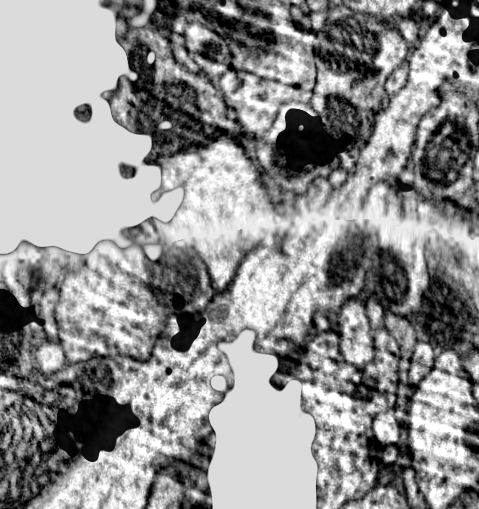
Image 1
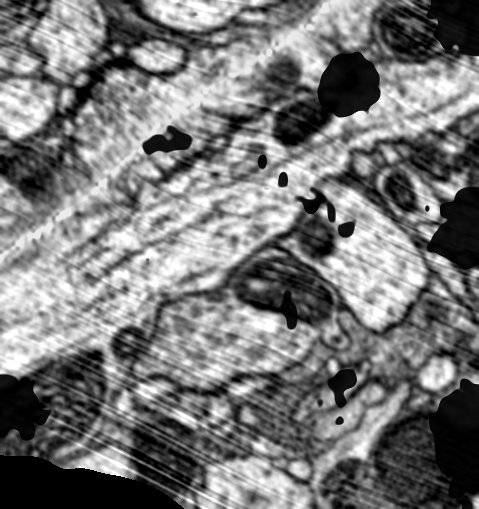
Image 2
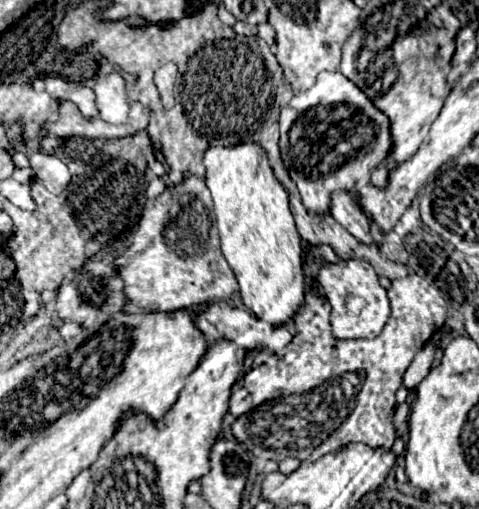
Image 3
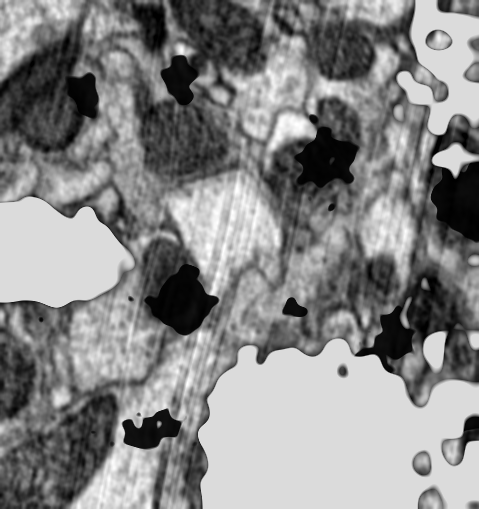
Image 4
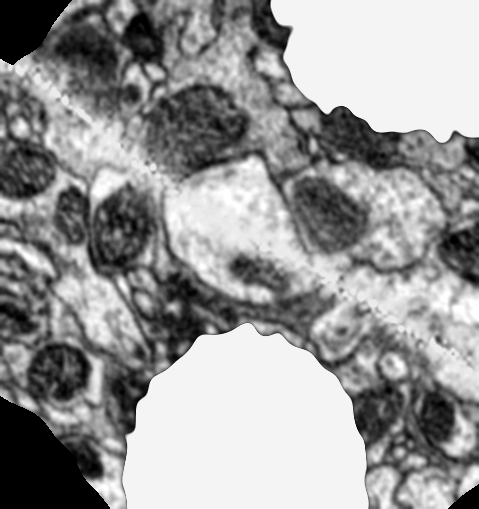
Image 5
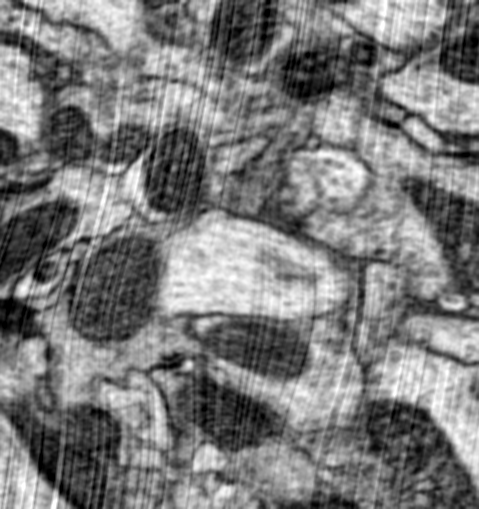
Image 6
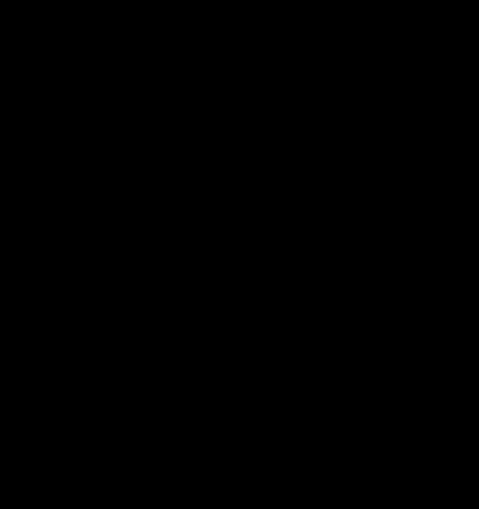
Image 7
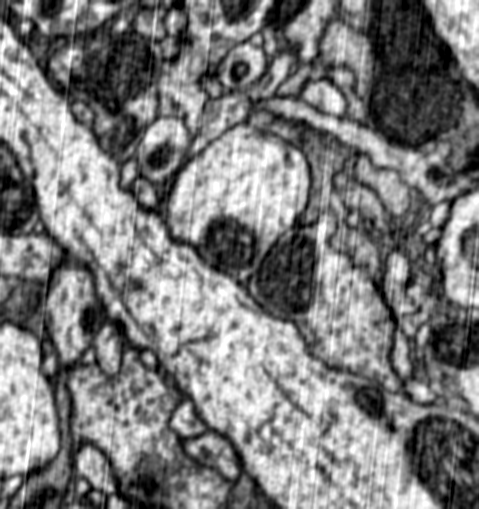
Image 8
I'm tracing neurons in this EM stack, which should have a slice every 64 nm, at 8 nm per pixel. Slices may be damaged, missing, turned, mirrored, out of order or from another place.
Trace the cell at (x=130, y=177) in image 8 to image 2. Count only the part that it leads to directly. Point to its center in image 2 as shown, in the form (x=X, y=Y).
(x=390, y=155)

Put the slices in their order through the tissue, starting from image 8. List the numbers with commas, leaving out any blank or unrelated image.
8, 2, 1, 4, 5, 6, 3

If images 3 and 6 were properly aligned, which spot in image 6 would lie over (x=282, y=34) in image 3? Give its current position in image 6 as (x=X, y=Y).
(x=84, y=233)

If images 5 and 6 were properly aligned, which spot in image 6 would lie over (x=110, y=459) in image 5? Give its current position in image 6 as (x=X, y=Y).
(x=343, y=12)

